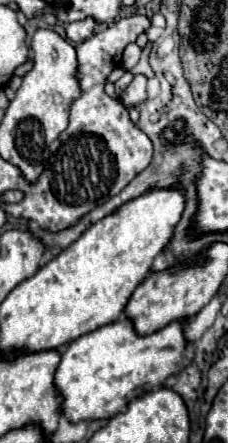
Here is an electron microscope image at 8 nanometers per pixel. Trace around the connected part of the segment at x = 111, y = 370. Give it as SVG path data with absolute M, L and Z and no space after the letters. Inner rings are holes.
M123 318L71 342L61 352L61 362L53 378L53 386L63 398L61 414L73 424L81 420L113 418L125 410L129 400L143 392L159 390L171 374L183 368L187 348L183 324L185 322L171 322L155 334L139 336L133 324Z

